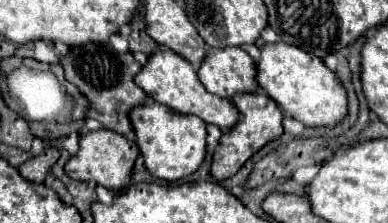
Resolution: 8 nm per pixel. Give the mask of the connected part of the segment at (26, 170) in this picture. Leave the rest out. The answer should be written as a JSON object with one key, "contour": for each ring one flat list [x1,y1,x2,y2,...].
{"contour":[[46,146,42,154,32,156,30,160,26,160,24,164,20,164,18,172,30,180,30,182,44,182,44,176,50,172,50,168,56,164,60,152,56,146]]}

